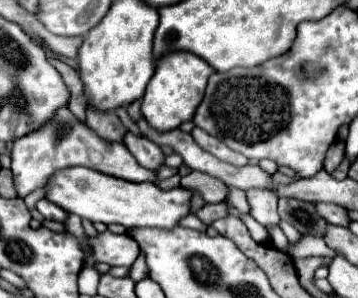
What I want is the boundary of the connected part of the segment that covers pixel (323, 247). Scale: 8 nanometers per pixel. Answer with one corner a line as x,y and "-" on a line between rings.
302,235
298,243
288,245
288,253
294,259
304,259
304,257
325,256
333,258
336,252
332,251
322,237
312,237
312,235

